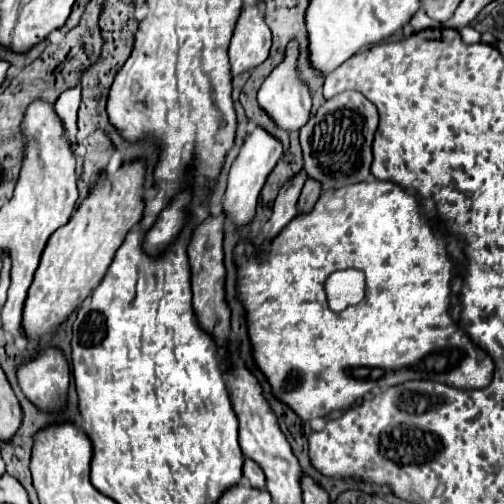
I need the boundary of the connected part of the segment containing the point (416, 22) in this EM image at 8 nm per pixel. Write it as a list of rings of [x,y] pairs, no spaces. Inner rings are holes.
[[[422,7],[419,8],[418,12],[416,12],[414,18],[410,20],[409,24],[414,28],[415,32],[426,28],[436,28],[436,26],[440,26],[438,23],[427,16]]]

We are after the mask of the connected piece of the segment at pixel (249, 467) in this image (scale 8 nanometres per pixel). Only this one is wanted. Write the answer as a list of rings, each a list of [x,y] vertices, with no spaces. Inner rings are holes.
[[[246,460],[246,462],[244,462],[244,482],[250,484],[252,488],[258,488],[258,490],[264,488],[264,472],[262,472],[262,468],[260,468],[256,462],[252,462],[252,460]]]

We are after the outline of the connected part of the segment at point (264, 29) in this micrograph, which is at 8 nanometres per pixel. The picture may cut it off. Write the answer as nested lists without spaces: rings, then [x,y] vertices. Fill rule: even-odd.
[[[248,4],[236,22],[228,50],[232,74],[238,76],[246,70],[260,66],[268,58],[270,46],[272,46],[270,28],[266,26],[258,6]]]

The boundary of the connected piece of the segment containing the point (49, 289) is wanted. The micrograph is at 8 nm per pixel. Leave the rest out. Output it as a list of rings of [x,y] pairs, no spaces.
[[[134,158],[124,162],[114,174],[102,172],[92,184],[88,196],[80,202],[68,224],[48,240],[34,282],[28,290],[24,306],[22,328],[30,340],[38,340],[52,332],[52,328],[68,318],[68,314],[98,286],[104,278],[118,246],[122,246],[126,234],[136,228],[144,214],[144,178],[146,160]]]

